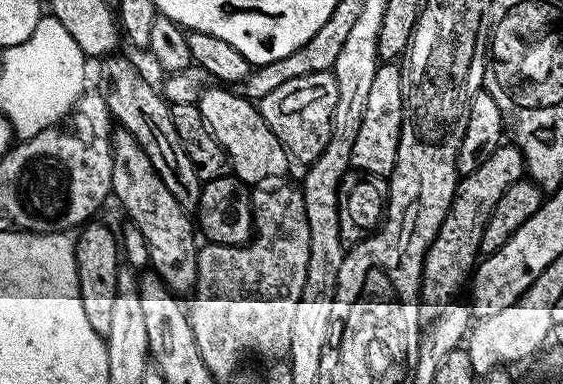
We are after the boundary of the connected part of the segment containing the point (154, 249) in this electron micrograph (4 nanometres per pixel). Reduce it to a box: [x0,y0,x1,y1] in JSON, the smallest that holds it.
[111,128,199,294]

